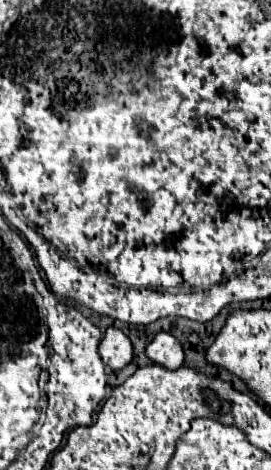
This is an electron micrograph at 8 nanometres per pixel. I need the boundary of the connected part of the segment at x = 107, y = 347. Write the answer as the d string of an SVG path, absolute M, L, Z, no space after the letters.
M107 328L99 344L99 356L111 370L123 370L131 362L131 340L117 328Z

